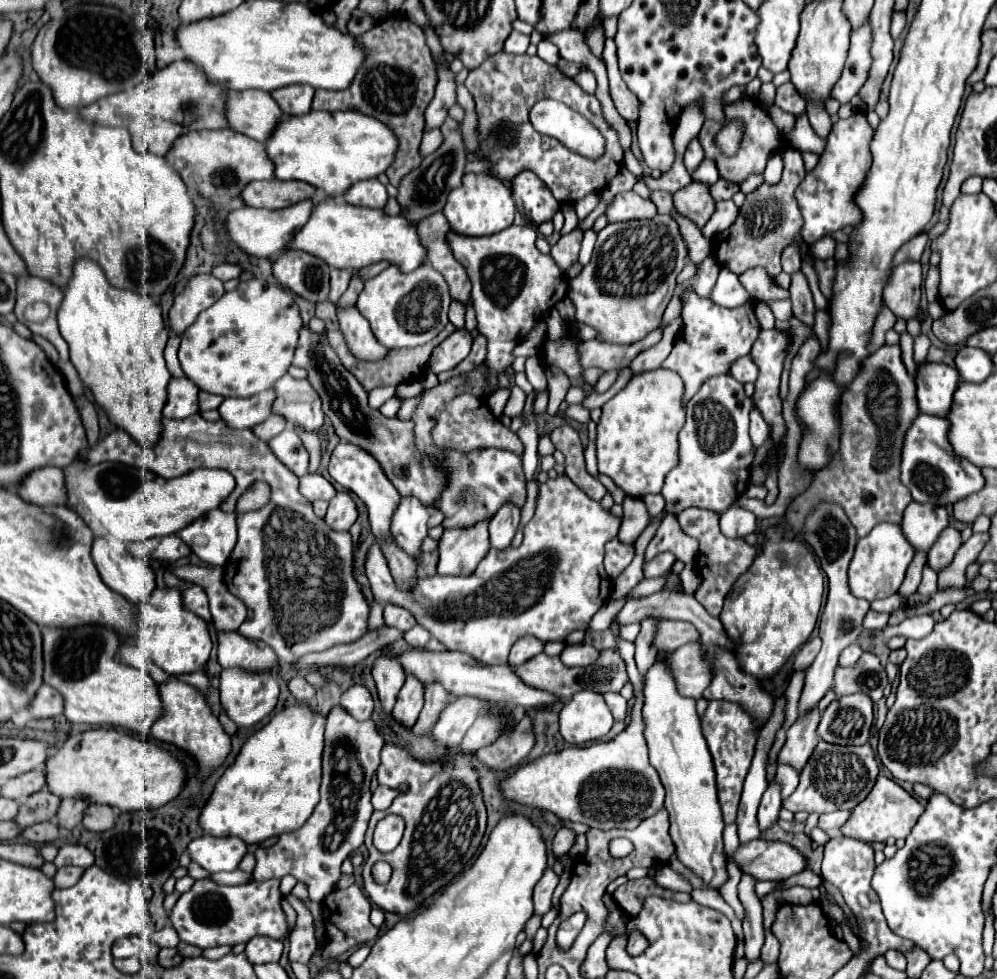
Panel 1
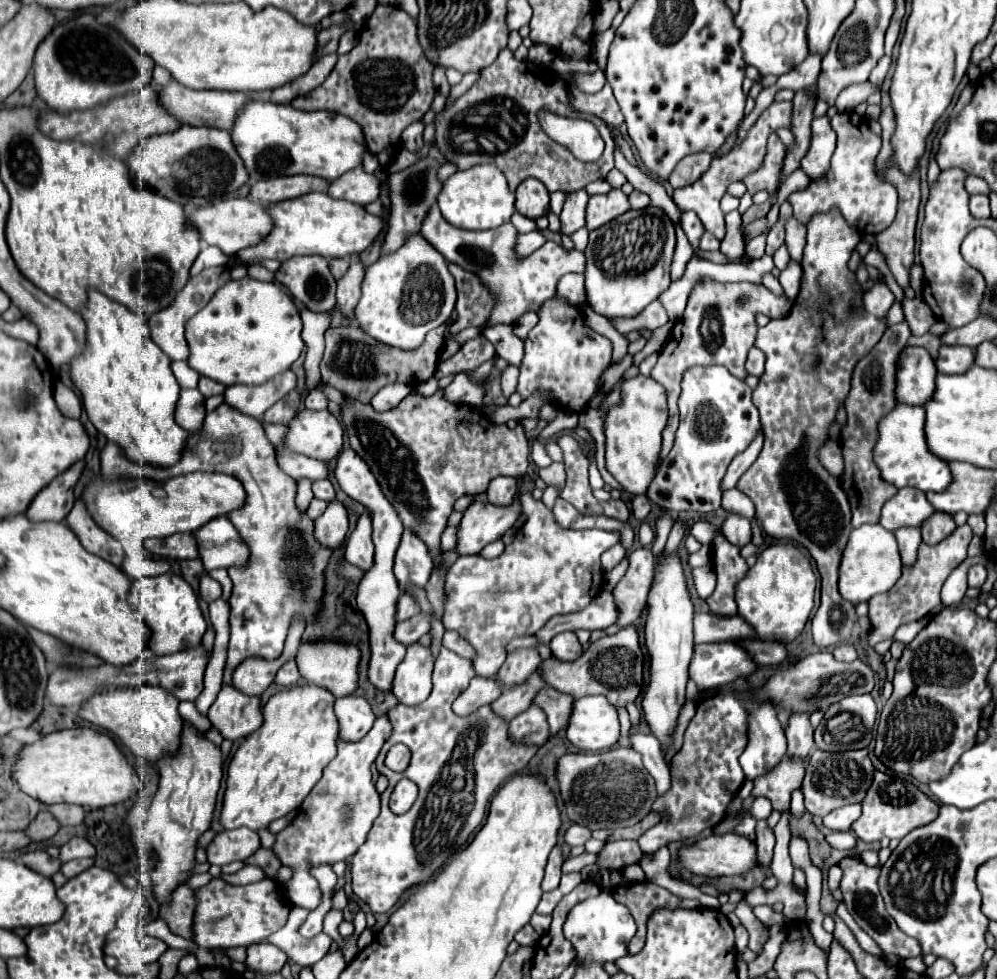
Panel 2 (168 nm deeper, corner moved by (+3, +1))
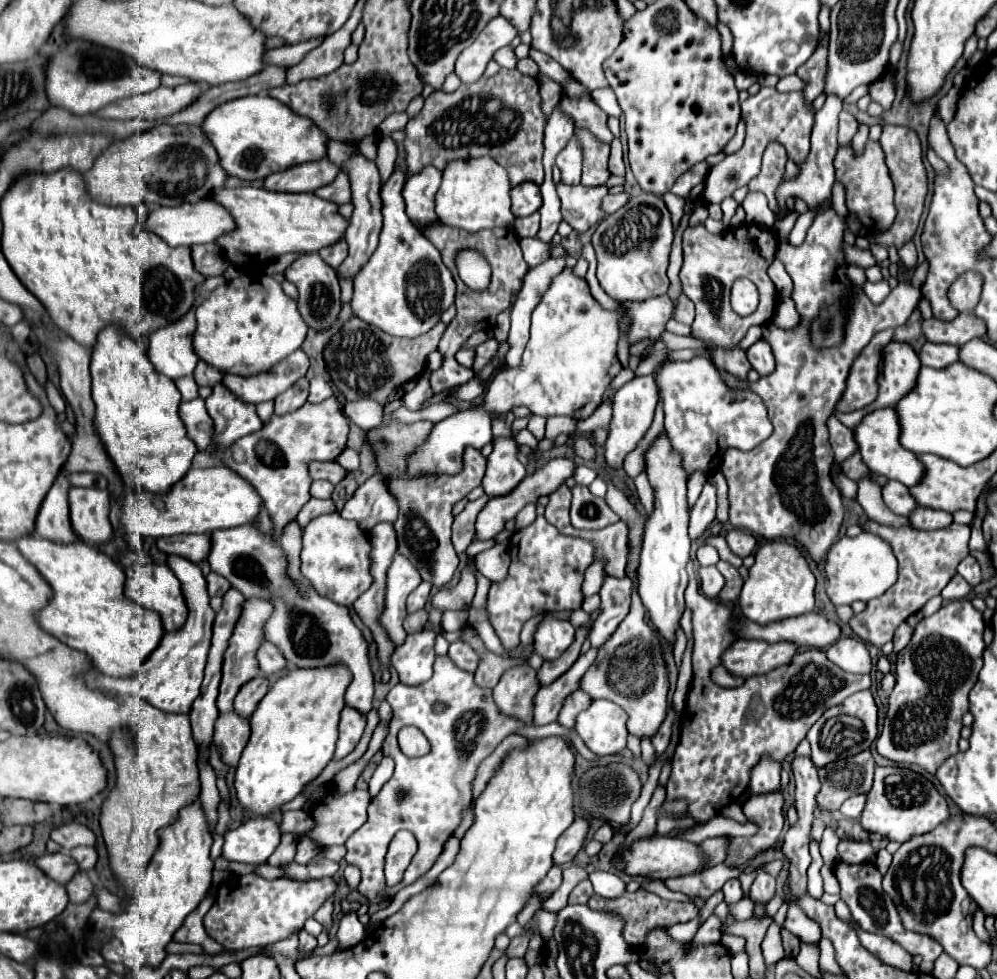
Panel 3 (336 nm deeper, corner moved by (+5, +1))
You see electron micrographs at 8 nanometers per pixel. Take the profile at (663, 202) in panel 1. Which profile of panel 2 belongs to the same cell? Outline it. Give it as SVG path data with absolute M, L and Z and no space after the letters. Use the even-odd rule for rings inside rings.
M633 191L629 195L629 203L633 205L633 209L645 209L645 207L651 205L651 199L645 193L641 193L641 191Z

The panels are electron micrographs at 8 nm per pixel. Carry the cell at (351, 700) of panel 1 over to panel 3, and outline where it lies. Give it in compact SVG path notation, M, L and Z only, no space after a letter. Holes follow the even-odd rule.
M345 707L341 711L339 739L337 739L333 761L341 761L343 757L347 757L355 749L355 745L359 743L363 731L365 731L365 717L361 713L357 713L355 709Z

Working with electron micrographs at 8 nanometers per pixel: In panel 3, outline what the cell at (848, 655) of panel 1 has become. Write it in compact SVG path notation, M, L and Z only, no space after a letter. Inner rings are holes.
M841 637L827 649L827 659L847 673L865 675L871 671L871 655L863 641L855 637Z

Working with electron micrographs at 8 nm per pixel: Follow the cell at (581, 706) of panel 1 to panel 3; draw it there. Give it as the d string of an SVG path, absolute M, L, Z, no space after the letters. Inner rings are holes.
M595 699L589 709L585 709L583 713L577 715L575 731L579 733L583 743L593 753L597 753L597 755L617 755L627 745L627 735L629 735L629 731L627 731L627 713L619 705L615 705L611 701Z

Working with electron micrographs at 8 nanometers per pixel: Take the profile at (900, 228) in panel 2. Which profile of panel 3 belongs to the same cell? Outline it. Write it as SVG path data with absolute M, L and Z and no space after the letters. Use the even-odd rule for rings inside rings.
M885 125L881 139L879 139L883 151L885 151L885 161L891 173L891 179L895 183L895 207L897 207L897 219L887 231L875 233L875 241L883 247L903 247L907 241L913 239L919 219L923 213L925 197L929 193L929 179L927 179L927 169L923 165L923 153L921 153L921 141L917 133L909 127L899 127L899 125Z

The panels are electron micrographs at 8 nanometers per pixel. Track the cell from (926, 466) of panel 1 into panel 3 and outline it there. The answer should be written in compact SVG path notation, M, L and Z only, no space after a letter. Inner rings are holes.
M877 409L873 413L867 413L859 425L855 425L855 441L859 445L859 453L863 463L869 467L871 473L883 475L887 479L895 479L907 487L913 487L923 477L923 465L915 457L915 453L903 449L899 445L899 421L895 415L895 409Z

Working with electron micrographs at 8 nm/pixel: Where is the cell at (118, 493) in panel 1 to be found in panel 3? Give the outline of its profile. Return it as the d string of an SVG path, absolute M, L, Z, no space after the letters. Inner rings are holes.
M227 467L191 469L179 483L171 487L167 495L153 495L139 491L135 499L123 505L123 523L129 533L141 537L165 537L181 533L211 533L217 529L229 529L253 523L261 513L263 499L255 487Z

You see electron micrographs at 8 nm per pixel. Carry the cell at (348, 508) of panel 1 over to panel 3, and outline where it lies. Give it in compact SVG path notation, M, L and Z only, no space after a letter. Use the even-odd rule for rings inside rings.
M339 513L321 515L303 529L301 575L311 581L319 595L339 605L353 605L355 599L363 595L373 583L369 553L371 543L359 523L347 521Z

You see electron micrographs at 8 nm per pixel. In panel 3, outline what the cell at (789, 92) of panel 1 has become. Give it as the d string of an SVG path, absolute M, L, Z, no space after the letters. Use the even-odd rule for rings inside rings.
M787 75L783 79L779 79L777 83L777 91L785 93L785 91L801 91L803 89L803 81L797 75Z

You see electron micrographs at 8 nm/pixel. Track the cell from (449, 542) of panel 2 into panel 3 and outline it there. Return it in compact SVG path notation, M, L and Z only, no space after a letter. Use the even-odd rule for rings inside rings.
M487 495L475 499L475 501L469 501L467 507L455 517L455 523L453 523L453 545L455 545L455 551L457 553L463 553L469 543L475 539L475 519L479 515L479 511L485 507L485 503L489 501Z

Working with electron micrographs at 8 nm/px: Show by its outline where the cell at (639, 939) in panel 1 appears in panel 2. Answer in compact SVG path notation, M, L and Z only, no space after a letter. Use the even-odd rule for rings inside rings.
M651 881L643 883L623 883L613 889L615 901L625 905L631 915L635 917L637 923L637 933L629 943L629 955L637 955L645 947L645 923L651 915L651 911L659 907L685 907L685 909L695 909L699 907L697 899L679 899L673 893L669 893L663 887L657 887Z

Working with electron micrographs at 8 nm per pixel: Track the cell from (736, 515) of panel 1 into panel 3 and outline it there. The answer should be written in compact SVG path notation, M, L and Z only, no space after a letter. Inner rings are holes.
M731 529L731 531L727 531L725 539L727 539L729 549L731 549L735 555L739 555L741 559L745 559L747 555L751 555L751 553L755 551L755 547L757 547L757 539L755 539L751 533L741 531L741 529Z

